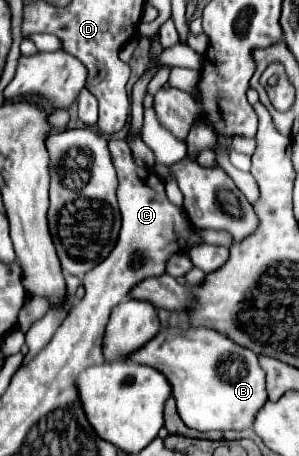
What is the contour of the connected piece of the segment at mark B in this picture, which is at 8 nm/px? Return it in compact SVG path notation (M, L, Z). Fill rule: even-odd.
M163 329L129 359L151 365L169 379L183 423L197 431L249 429L255 421L255 415L267 401L265 373L259 367L257 355L231 343L229 337L223 337L213 329ZM231 357L235 357L235 369L225 369L223 379L219 375L221 363L229 361Z

